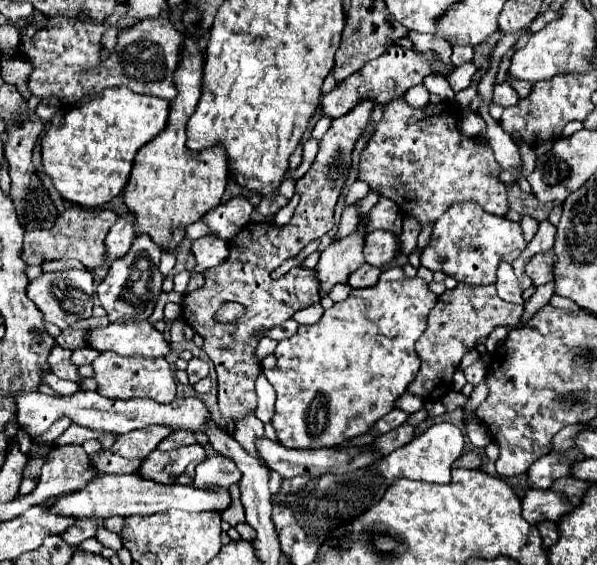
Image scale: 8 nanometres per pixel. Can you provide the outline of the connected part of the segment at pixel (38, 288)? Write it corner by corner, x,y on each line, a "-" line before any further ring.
67,269
67,271
55,271
55,273
43,273
37,279
33,279
27,287
27,297
37,305
37,309
43,313
43,319
49,323
55,323
61,331
73,327
77,321
91,317
93,309
93,275
83,269

